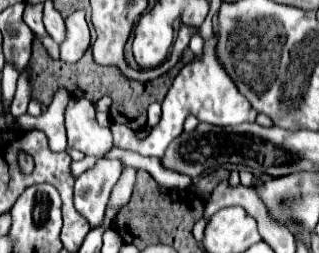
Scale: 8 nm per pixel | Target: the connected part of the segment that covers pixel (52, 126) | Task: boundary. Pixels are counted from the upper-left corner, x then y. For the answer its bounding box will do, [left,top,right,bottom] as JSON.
[17,89,69,153]

